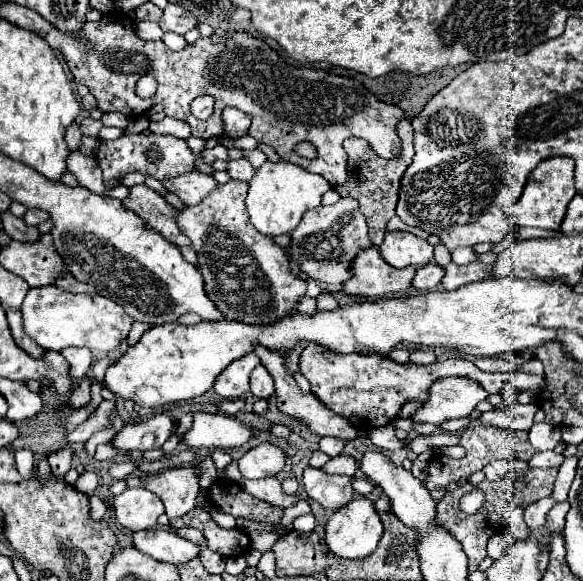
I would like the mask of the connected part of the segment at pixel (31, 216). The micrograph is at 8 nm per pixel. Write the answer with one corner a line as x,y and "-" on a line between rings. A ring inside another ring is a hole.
28,210
28,212
22,216
22,220
24,220
28,226
38,226
38,224
42,224
42,222
48,220
48,214
42,212
42,210

